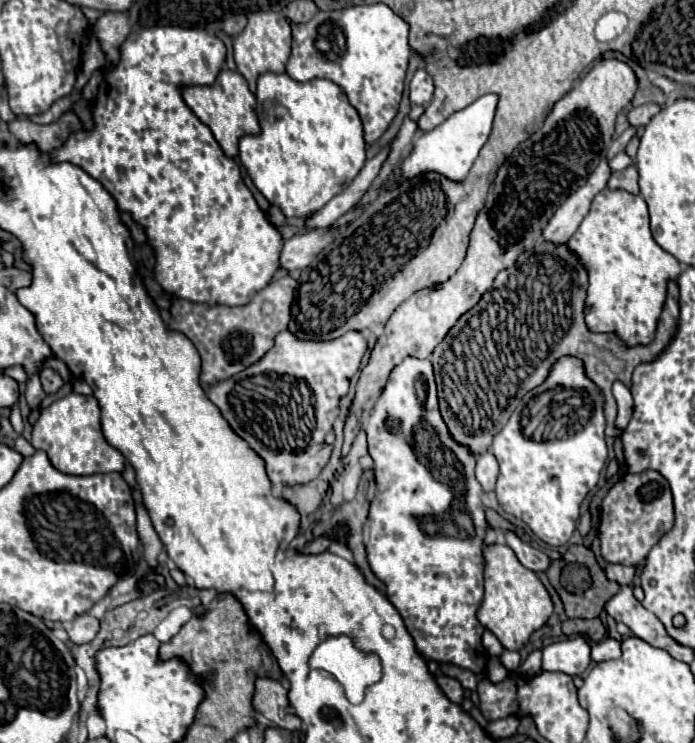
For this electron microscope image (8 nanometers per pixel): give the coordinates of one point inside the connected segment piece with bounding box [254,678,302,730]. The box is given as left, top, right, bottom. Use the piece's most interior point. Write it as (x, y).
(271, 699)

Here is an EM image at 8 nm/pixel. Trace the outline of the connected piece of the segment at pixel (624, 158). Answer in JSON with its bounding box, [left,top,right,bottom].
[610,152,634,170]

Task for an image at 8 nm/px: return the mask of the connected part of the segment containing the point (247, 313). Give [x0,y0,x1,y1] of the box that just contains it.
[170,276,298,386]

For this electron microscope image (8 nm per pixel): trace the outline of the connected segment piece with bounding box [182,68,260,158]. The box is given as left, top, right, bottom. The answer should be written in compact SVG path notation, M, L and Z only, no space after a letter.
M224 68L212 86L182 86L182 98L186 106L212 130L214 138L226 152L226 156L238 156L238 140L244 134L258 134L258 116L256 116L256 96L248 90L248 84L242 74Z

